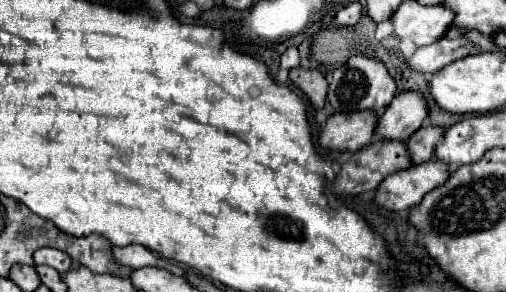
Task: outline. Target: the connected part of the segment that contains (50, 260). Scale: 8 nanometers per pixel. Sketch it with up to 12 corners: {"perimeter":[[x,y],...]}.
{"perimeter":[[39,248],[33,254],[35,266],[55,268],[65,274],[73,260],[55,248]]}

